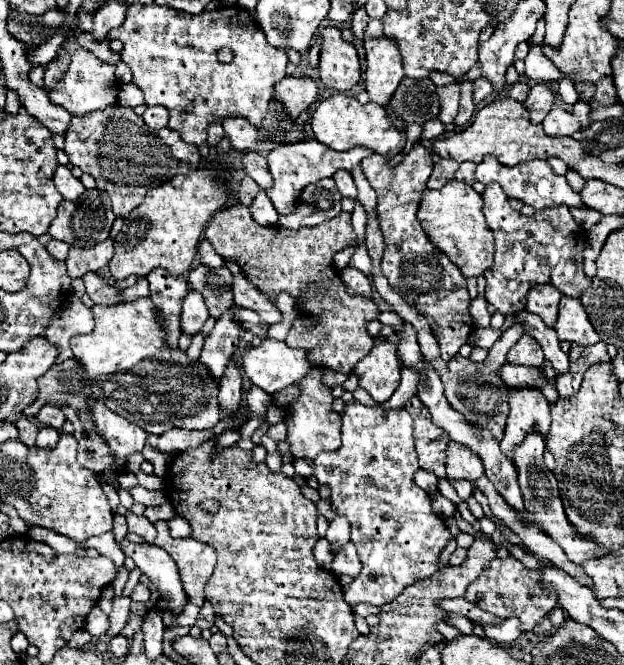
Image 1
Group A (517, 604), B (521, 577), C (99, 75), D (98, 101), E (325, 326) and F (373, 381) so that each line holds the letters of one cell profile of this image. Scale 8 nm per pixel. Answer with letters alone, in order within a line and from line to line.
A B
C D
E
F

